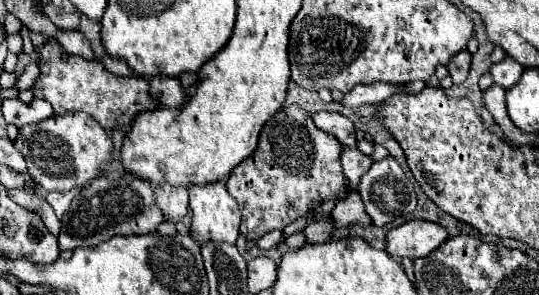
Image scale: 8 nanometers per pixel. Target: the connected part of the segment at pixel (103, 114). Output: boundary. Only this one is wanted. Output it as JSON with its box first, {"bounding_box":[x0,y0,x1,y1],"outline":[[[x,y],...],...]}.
{"bounding_box":[32,39,158,131],"outline":[[[54,39],[46,41],[40,49],[38,67],[40,75],[32,85],[32,93],[36,99],[46,99],[58,115],[84,111],[94,117],[106,131],[114,131],[128,129],[136,115],[158,107],[148,95],[148,79],[114,75],[100,61],[88,61],[66,53],[64,47]]]}

